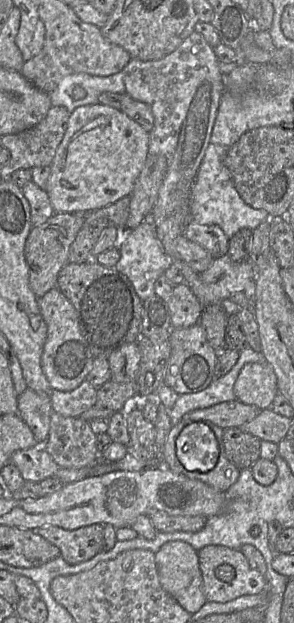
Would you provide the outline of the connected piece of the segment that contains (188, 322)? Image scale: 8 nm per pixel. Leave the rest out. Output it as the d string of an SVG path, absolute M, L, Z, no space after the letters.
M186 283L174 286L167 300L173 329L193 326L200 322L204 305Z

